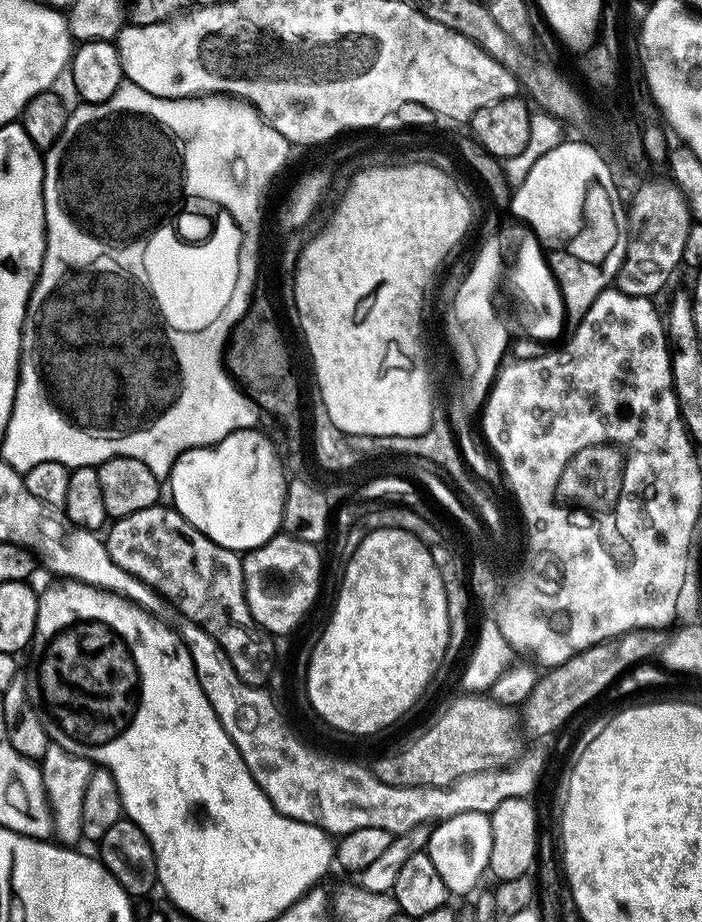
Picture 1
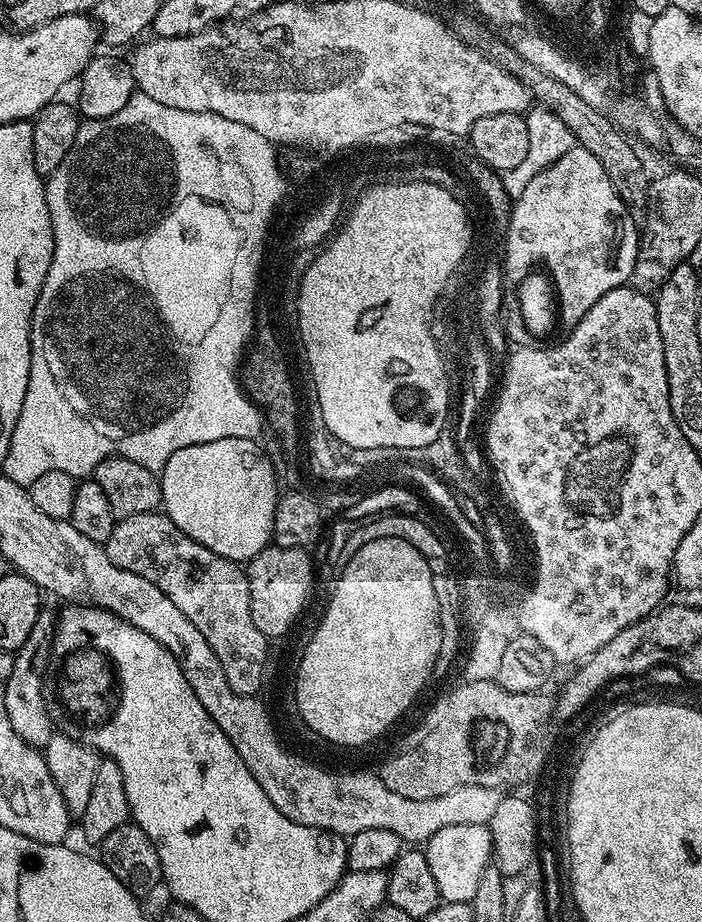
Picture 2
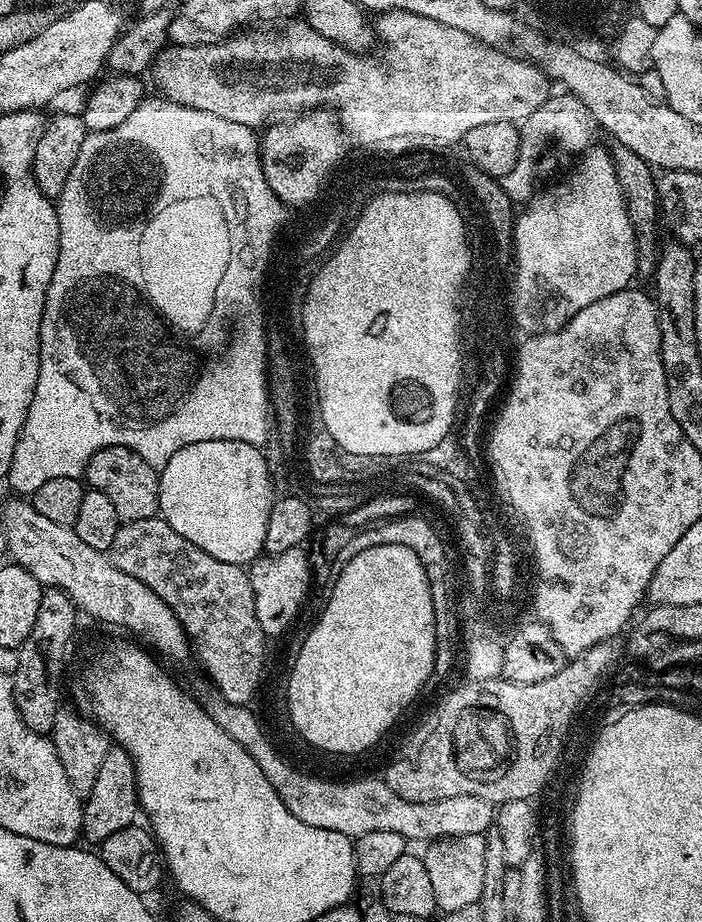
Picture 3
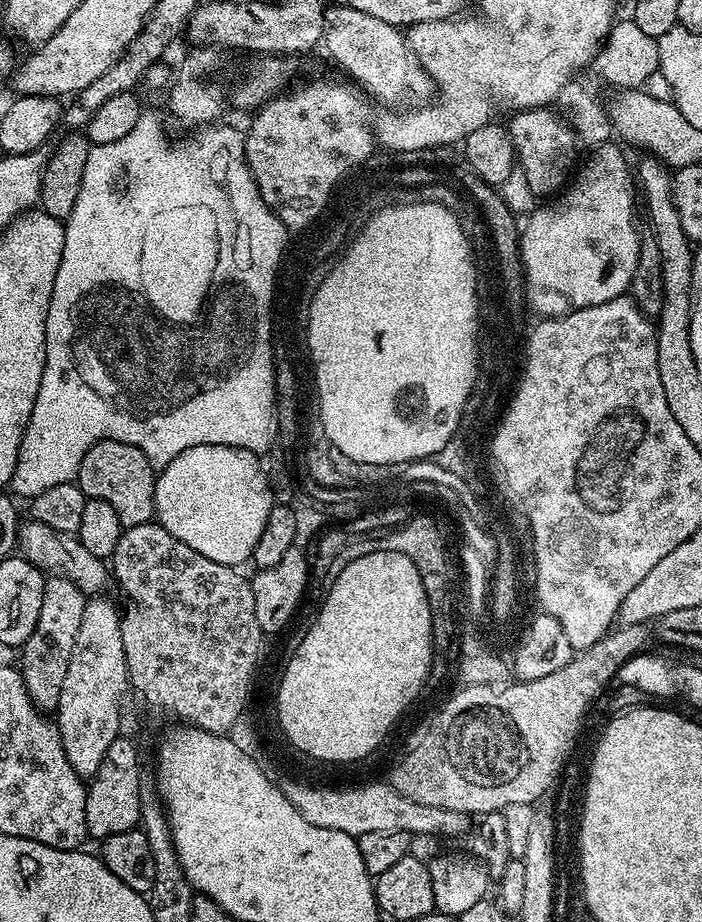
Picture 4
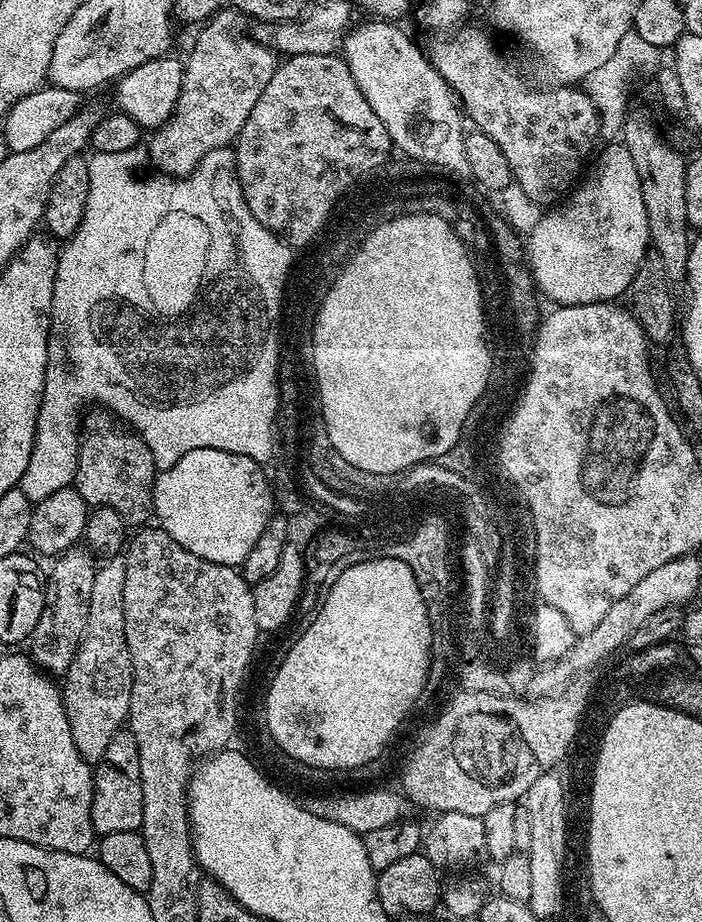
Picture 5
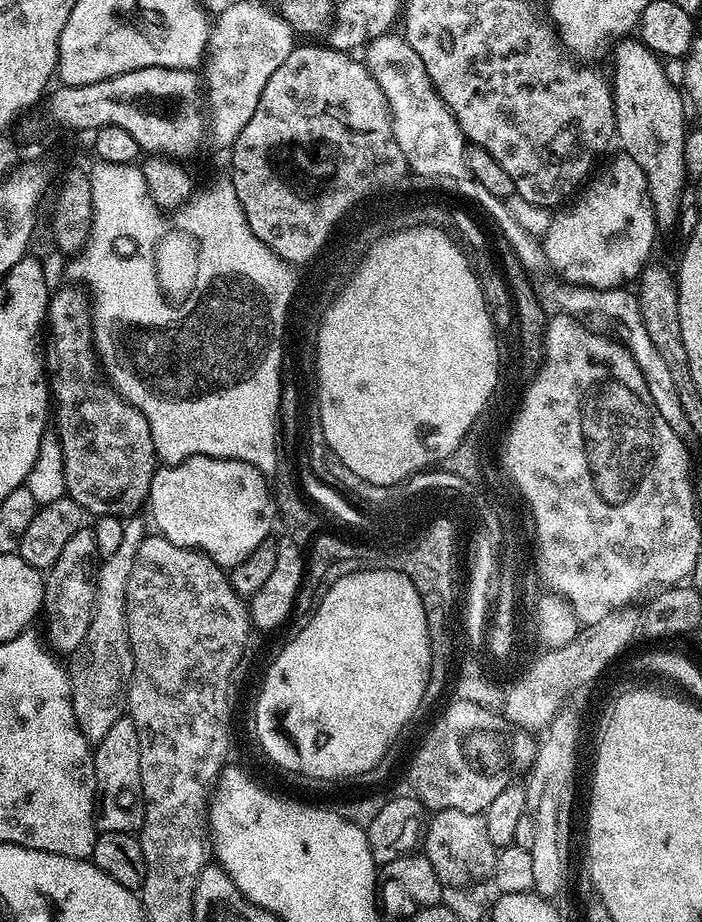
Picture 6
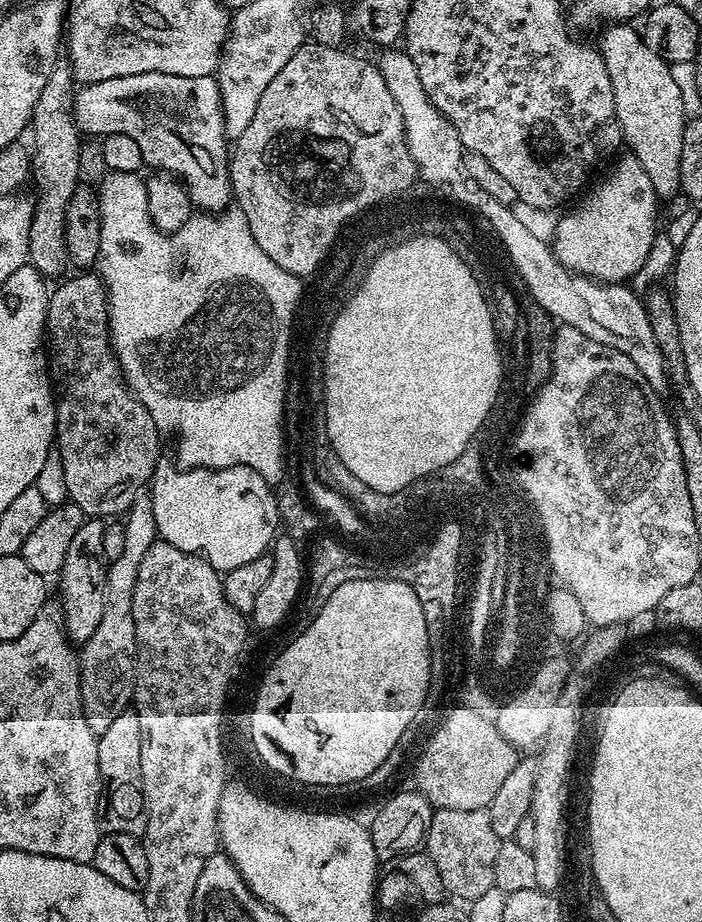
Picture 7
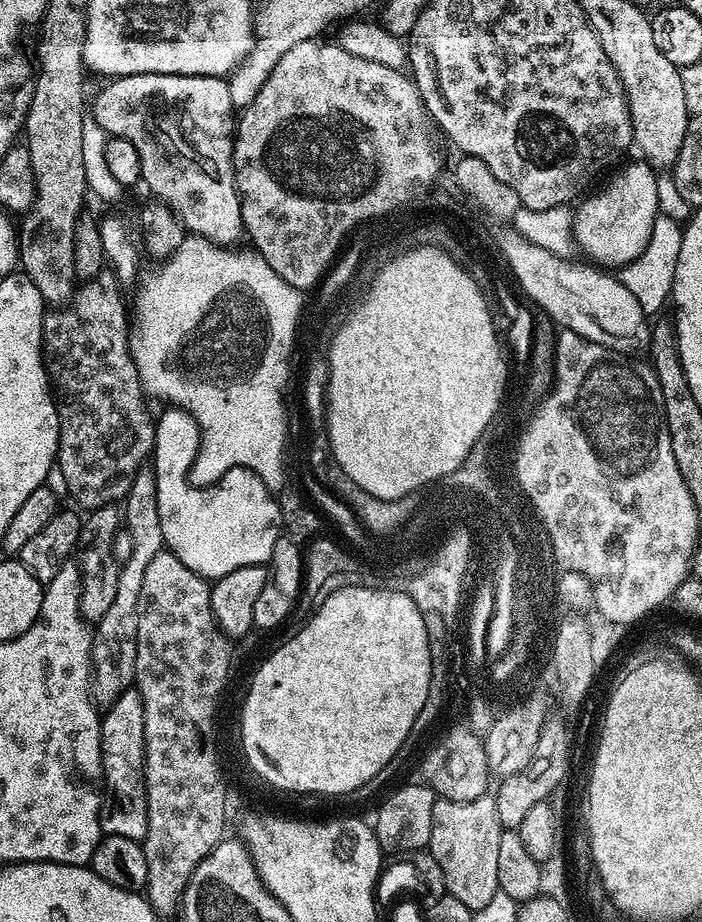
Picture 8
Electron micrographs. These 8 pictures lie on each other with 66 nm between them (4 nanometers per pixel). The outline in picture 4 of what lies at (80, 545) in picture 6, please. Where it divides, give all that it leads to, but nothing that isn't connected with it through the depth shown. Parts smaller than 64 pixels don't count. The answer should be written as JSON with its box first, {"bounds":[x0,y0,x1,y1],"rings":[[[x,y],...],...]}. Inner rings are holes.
{"bounds":[19,575,86,714],"rings":[[[49,575],[42,590],[42,610],[38,610],[38,622],[30,638],[19,649],[20,677],[24,680],[26,694],[35,708],[45,714],[55,713],[58,694],[62,694],[62,678],[66,678],[66,666],[70,666],[70,654],[74,650],[74,638],[78,626],[82,626],[82,610],[86,594],[70,578]]]}

